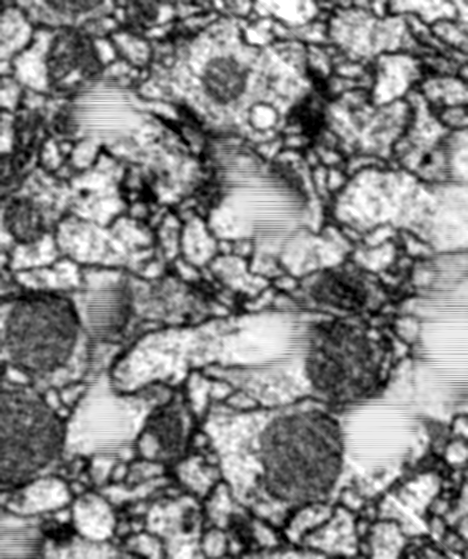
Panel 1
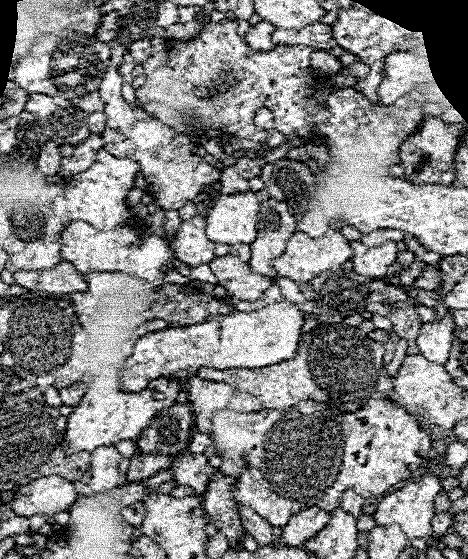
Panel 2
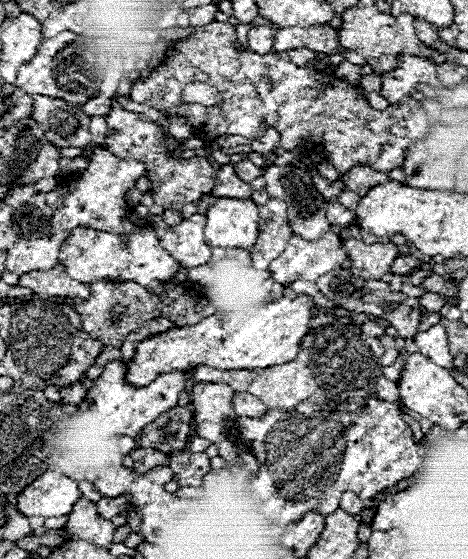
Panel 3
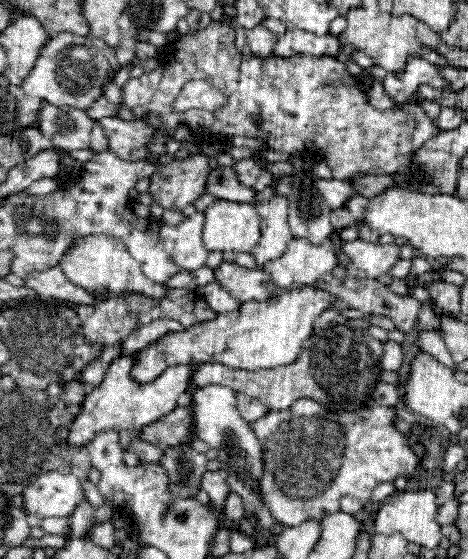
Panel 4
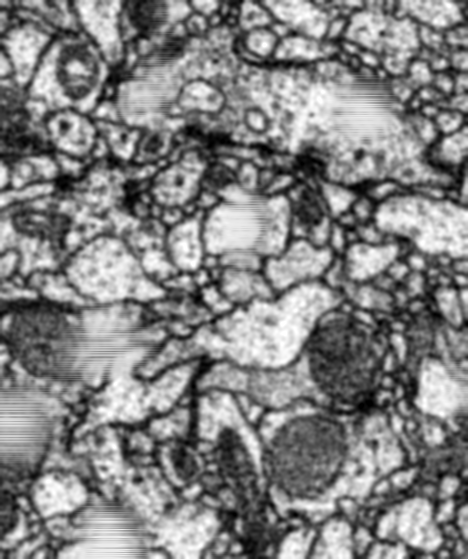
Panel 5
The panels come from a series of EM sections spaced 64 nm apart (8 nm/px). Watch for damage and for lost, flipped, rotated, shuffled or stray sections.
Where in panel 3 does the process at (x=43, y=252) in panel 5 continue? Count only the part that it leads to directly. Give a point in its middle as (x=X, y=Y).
(x=31, y=226)

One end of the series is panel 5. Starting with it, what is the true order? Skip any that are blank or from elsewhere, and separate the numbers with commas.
5, 4, 3, 2, 1

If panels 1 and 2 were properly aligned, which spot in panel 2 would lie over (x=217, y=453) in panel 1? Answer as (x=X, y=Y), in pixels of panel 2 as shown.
(x=217, y=453)

